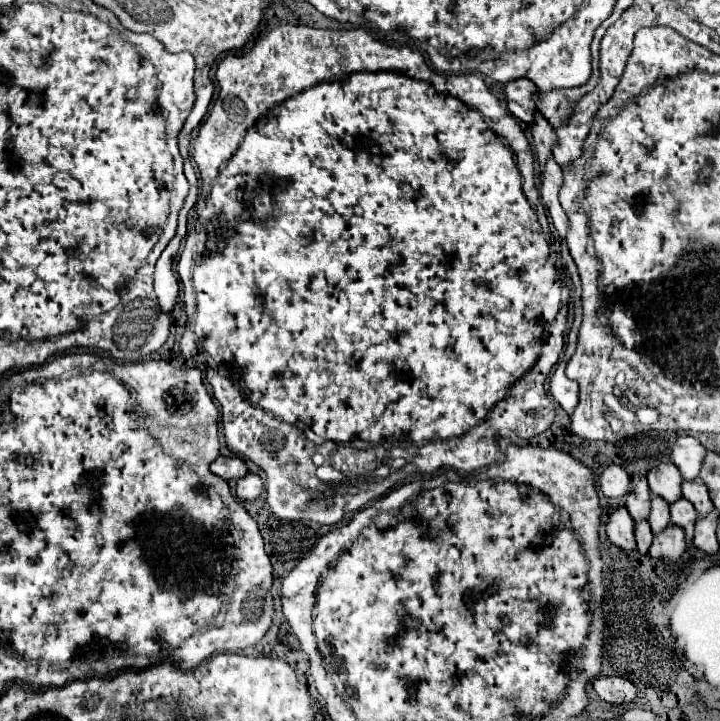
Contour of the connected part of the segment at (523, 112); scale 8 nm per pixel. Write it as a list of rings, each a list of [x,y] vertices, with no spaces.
[[[518,79],[514,83],[508,83],[504,89],[510,113],[526,125],[530,125],[530,121],[534,119],[534,109],[538,109],[534,105],[534,93],[536,91],[538,91],[536,85],[530,83],[528,79]]]

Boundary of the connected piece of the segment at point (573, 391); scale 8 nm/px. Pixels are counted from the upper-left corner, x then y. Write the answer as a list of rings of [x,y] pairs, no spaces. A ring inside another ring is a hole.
[[[562,361],[556,365],[554,369],[554,375],[550,377],[550,391],[554,395],[554,399],[562,405],[562,409],[572,415],[576,405],[578,405],[578,383],[576,381],[570,381],[566,375],[564,375],[564,367]]]

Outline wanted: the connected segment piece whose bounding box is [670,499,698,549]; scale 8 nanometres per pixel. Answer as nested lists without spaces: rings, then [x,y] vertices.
[[[680,499],[676,503],[670,505],[670,513],[672,513],[672,525],[678,525],[684,529],[686,533],[686,547],[692,547],[692,531],[694,531],[694,523],[698,519],[698,513],[694,509],[694,505],[690,505],[690,501]]]

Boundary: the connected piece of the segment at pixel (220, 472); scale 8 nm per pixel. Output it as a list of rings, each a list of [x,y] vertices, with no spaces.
[[[218,457],[212,465],[210,471],[218,477],[222,477],[224,481],[238,481],[240,477],[244,477],[248,473],[248,467],[242,459],[238,457]]]

